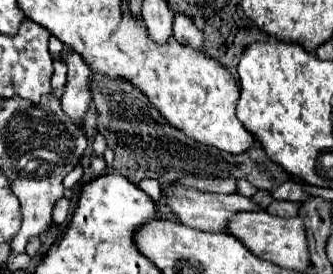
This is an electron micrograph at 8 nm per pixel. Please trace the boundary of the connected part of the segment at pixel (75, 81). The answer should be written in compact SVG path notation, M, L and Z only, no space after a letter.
M71 53L71 57L67 57L67 85L61 97L61 107L67 113L67 117L71 117L75 123L83 123L89 103L91 103L91 89L89 89L89 77L91 71L87 67L87 63L83 61L83 57L79 53Z

